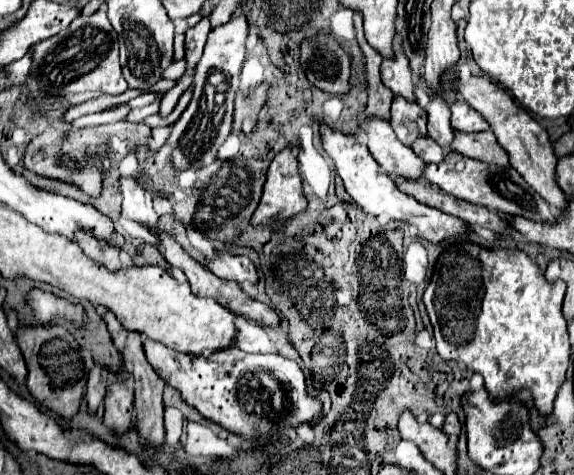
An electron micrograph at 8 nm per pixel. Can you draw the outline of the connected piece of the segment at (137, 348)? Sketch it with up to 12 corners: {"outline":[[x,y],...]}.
{"outline":[[105,312],[113,344],[135,380],[137,428],[161,446],[163,386],[145,358],[143,336]]}

